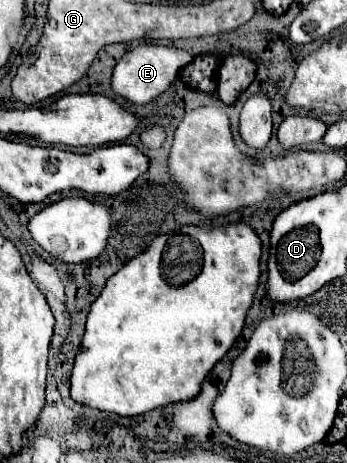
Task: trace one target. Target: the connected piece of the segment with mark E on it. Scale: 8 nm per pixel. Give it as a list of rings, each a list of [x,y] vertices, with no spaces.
[[[136,46],[134,50],[126,52],[114,66],[112,90],[132,104],[148,104],[164,90],[168,90],[178,72],[192,60],[194,56],[190,56],[186,50],[176,50],[168,46]]]

